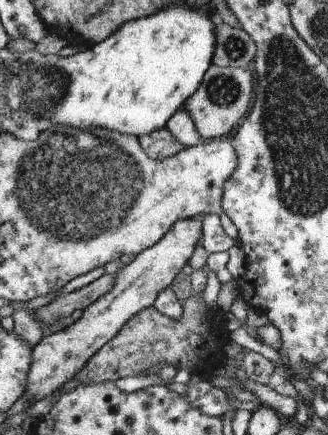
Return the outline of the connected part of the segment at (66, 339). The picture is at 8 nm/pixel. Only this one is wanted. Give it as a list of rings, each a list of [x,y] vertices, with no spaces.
[[[198,216],[175,222],[161,240],[139,252],[129,264],[122,266],[115,273],[111,290],[87,306],[73,324],[54,334],[43,334],[39,343],[31,349],[31,364],[25,380],[24,395],[29,396],[32,403],[53,394],[67,380],[73,379],[87,360],[119,332],[123,322],[127,322],[143,308],[153,305],[157,294],[170,286],[173,278],[189,261],[193,246],[201,239],[201,218]]]

